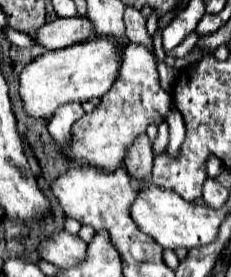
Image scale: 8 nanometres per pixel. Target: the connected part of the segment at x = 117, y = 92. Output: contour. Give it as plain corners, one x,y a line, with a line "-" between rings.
130,42
124,48
124,62
114,86
92,114
86,114
78,122
74,122
74,128
70,132
70,146
62,148
62,154
76,164
96,166
106,174
114,172
116,168
120,168
128,144
138,134
144,134
150,122
162,122
170,106
172,98
160,88
152,52
144,44

